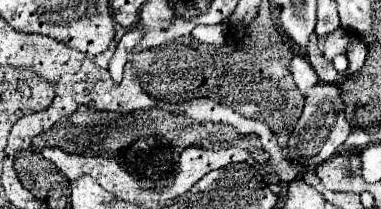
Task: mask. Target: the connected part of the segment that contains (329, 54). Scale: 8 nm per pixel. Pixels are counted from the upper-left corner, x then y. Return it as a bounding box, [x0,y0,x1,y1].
[323,28,349,62]

